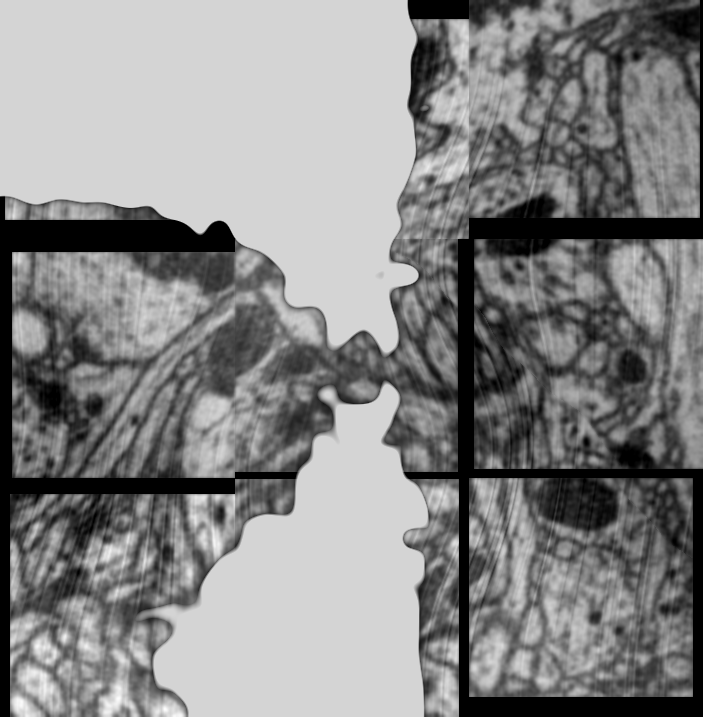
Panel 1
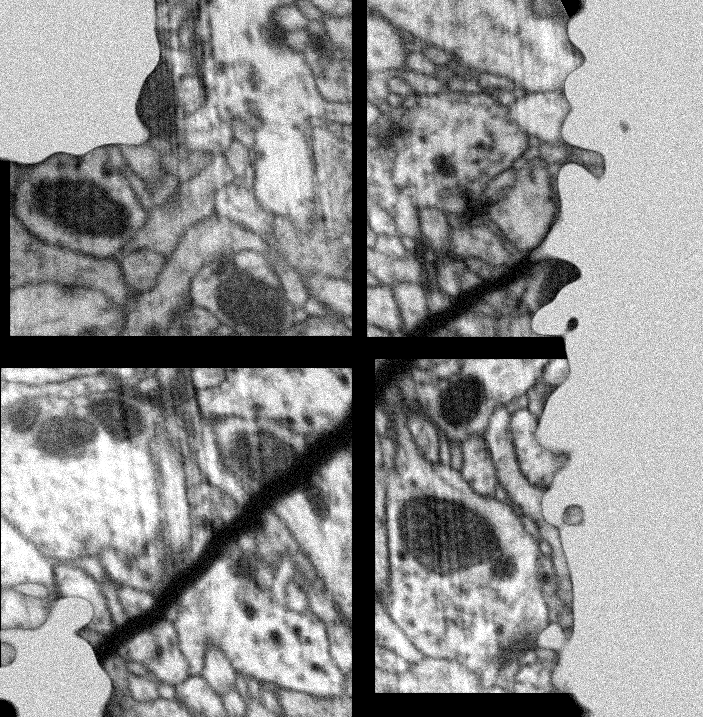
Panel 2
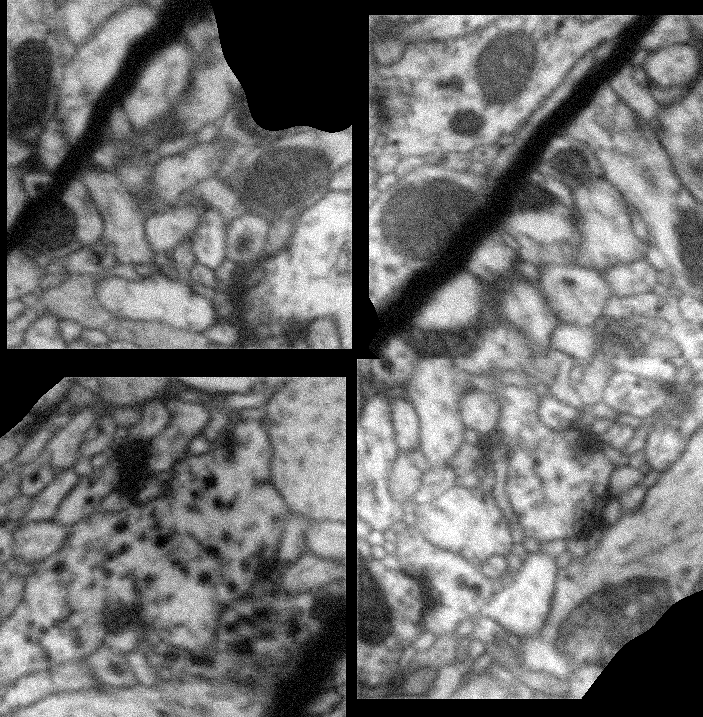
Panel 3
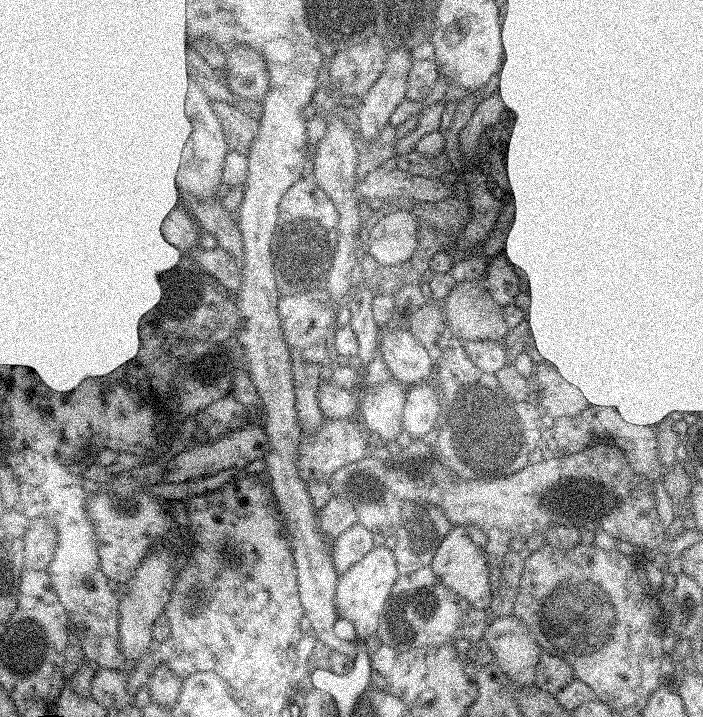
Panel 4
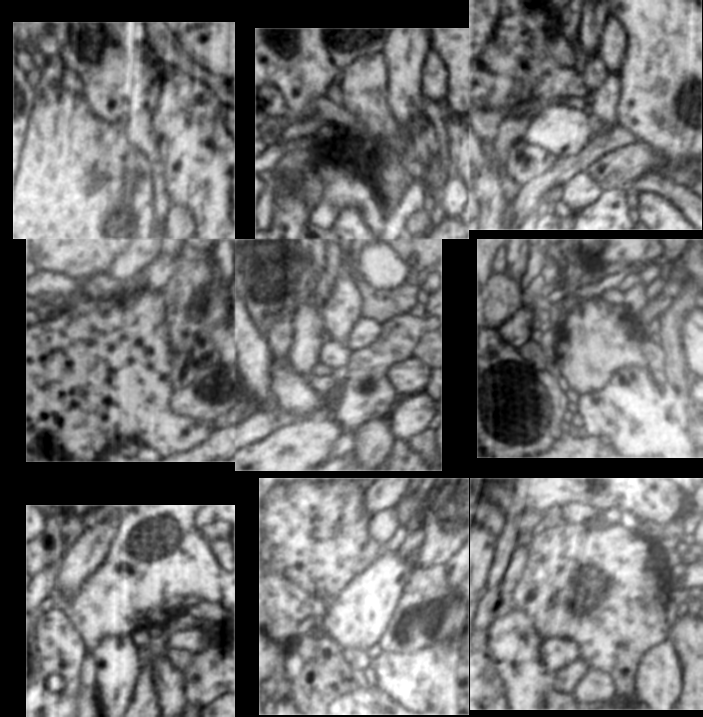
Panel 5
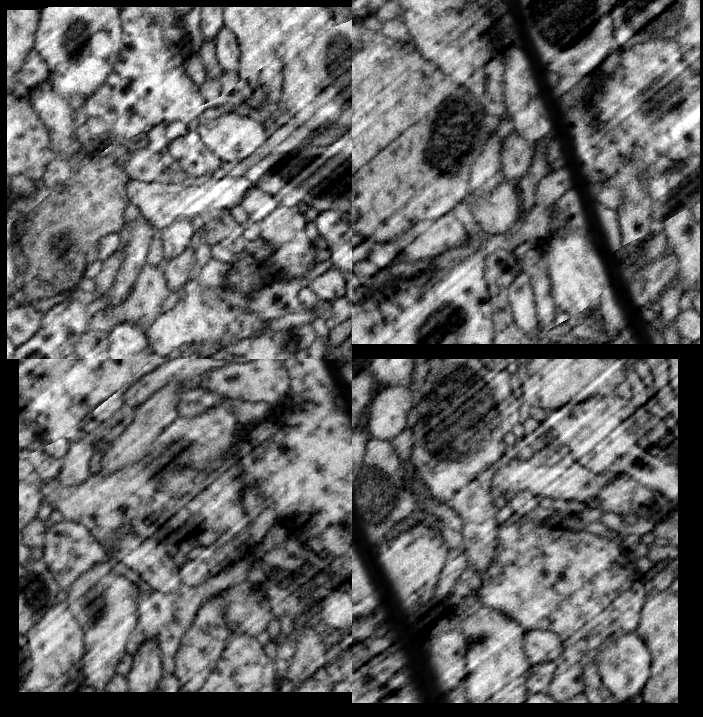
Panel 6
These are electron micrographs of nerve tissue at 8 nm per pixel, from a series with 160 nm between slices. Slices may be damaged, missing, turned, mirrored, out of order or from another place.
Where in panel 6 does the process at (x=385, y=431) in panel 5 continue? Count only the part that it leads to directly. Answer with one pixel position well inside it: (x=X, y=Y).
(x=352, y=453)

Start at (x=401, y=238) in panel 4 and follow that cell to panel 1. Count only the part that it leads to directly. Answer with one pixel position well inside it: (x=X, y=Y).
(x=488, y=66)

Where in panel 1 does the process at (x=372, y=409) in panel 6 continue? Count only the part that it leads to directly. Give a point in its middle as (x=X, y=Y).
(x=443, y=358)

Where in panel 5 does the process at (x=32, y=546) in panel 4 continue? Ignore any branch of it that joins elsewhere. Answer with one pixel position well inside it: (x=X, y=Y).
(x=92, y=547)

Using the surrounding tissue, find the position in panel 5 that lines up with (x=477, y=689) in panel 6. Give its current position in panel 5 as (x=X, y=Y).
(x=510, y=698)

